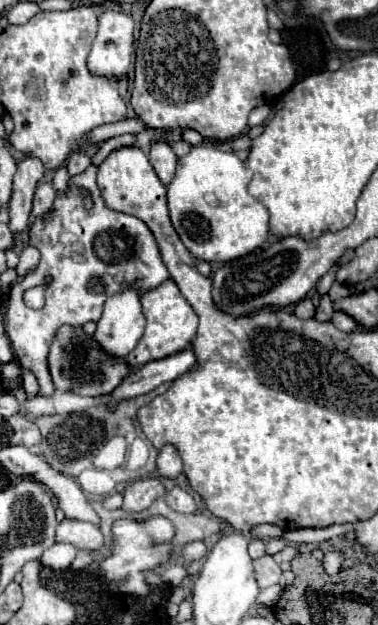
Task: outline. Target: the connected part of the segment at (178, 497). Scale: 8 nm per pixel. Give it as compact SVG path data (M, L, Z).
M173 487L171 491L167 491L165 493L165 497L163 497L165 501L167 501L167 505L171 507L171 509L175 509L175 511L179 511L179 513L195 513L197 511L197 503L195 503L195 497L191 495L191 493L187 493L185 489L181 489L181 487Z

